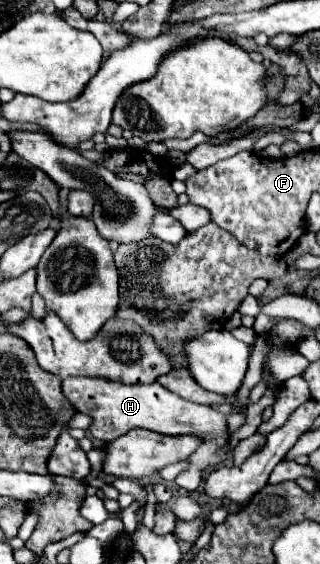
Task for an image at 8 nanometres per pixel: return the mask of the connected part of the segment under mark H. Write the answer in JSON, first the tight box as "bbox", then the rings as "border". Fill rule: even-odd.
{"bbox":[62,376,226,490],"border":[[[70,376],[62,380],[62,392],[78,408],[78,412],[88,414],[94,422],[88,428],[90,434],[100,442],[112,442],[126,434],[132,428],[146,428],[160,434],[198,434],[204,438],[204,444],[190,456],[190,468],[182,472],[176,478],[176,484],[184,490],[196,490],[202,472],[210,470],[210,466],[218,466],[226,456],[220,456],[216,450],[226,444],[226,416],[220,412],[214,412],[210,406],[188,402],[170,390],[166,390],[162,384],[122,384],[106,378],[90,378],[90,376]]]}

